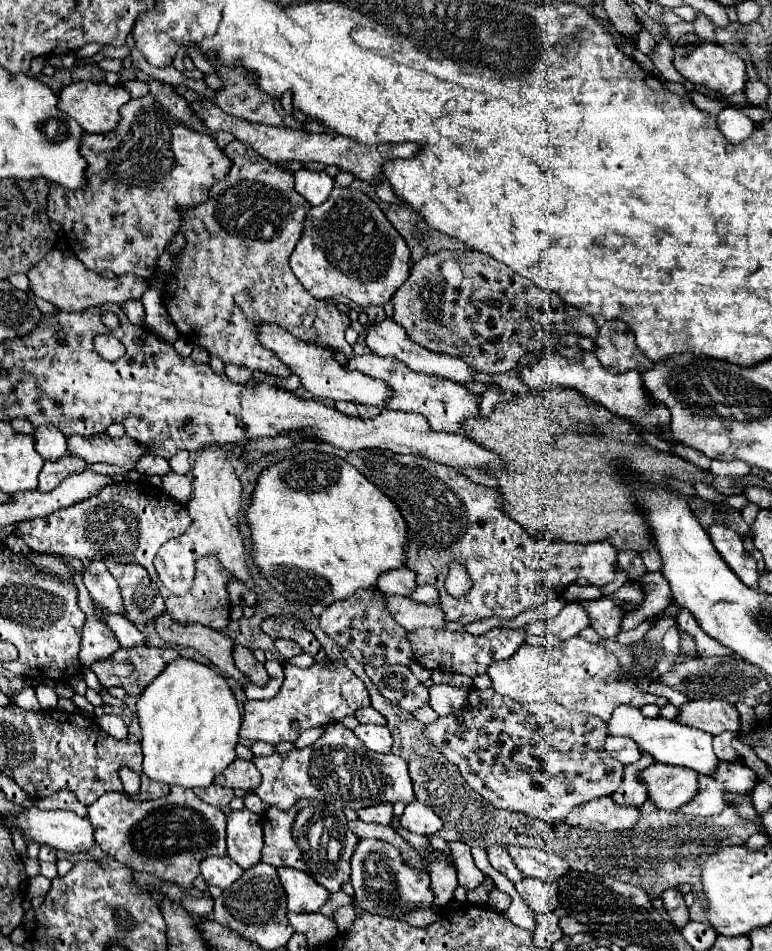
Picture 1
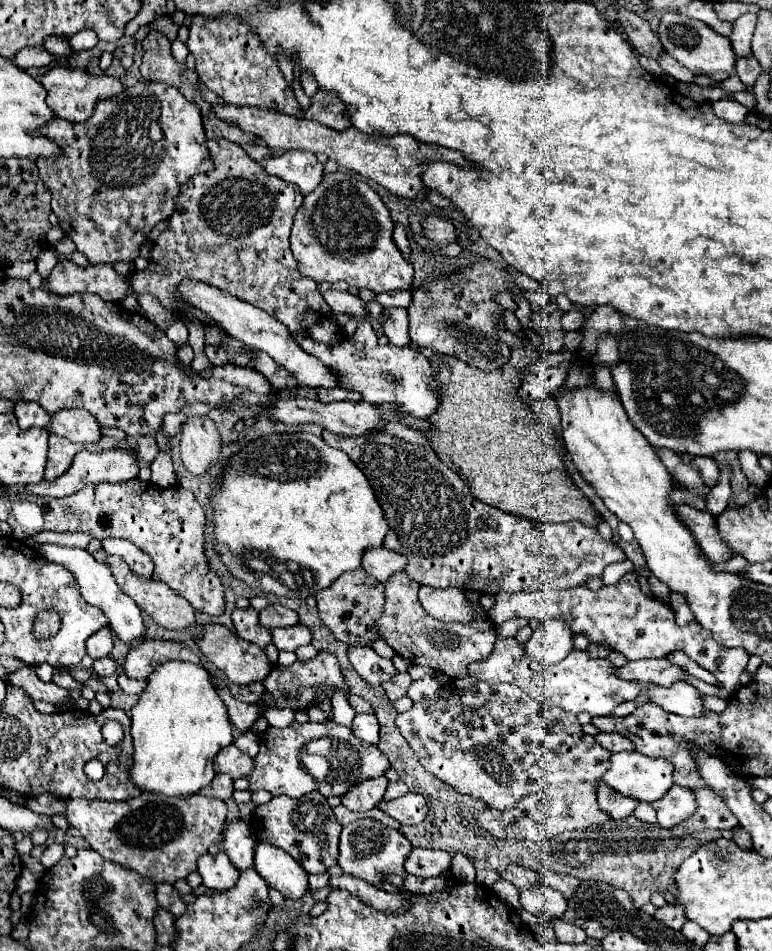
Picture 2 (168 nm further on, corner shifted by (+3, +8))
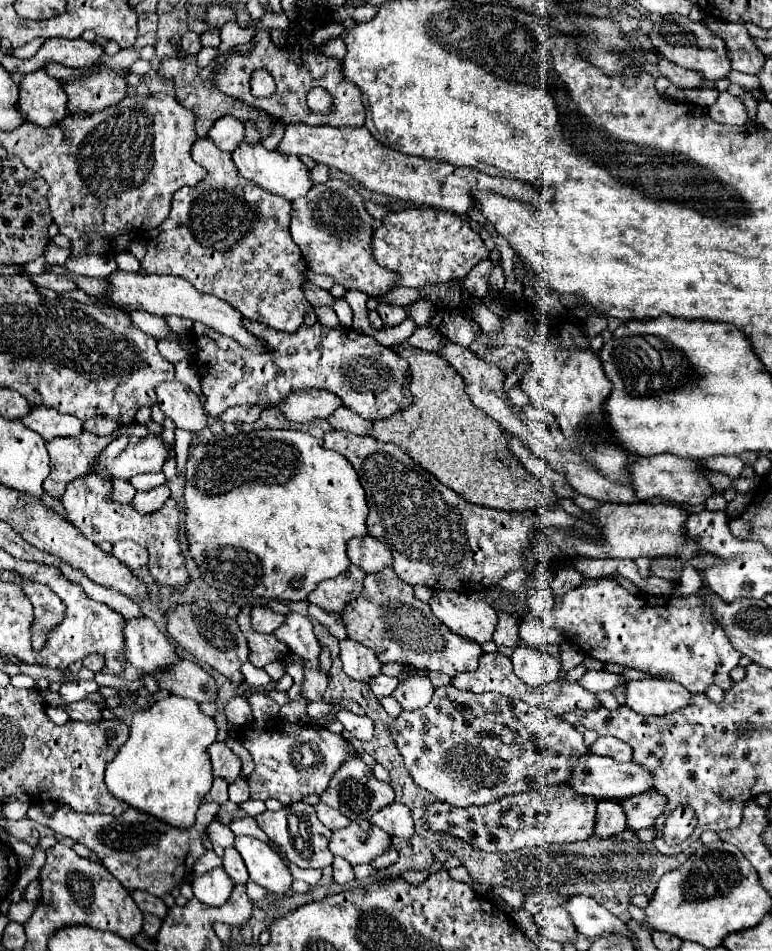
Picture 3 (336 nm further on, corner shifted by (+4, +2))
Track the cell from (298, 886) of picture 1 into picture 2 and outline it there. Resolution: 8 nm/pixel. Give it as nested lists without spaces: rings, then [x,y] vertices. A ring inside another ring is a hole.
[[[258,842],[254,850],[254,870],[266,880],[266,884],[282,896],[298,900],[308,890],[308,874],[304,868],[278,846]]]

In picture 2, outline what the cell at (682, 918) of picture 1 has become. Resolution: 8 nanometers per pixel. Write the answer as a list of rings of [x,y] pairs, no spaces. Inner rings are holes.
[[[666,904],[662,908],[658,908],[656,912],[656,920],[662,922],[664,926],[672,928],[672,930],[680,930],[682,924],[686,922],[686,916],[684,916],[684,908],[678,906],[678,904]]]

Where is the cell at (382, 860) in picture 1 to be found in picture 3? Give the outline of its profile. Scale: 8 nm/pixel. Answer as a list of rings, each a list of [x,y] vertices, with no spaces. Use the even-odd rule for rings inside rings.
[[[367,820],[351,822],[351,826],[333,832],[329,850],[345,858],[351,866],[371,864],[377,856],[391,848],[391,836]]]

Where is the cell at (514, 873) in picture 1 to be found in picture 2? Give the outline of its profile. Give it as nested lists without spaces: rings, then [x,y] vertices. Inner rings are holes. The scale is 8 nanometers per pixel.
[[[508,866],[504,872],[502,872],[502,878],[512,882],[518,890],[522,888],[532,888],[536,884],[542,884],[540,876],[536,872],[530,872],[530,870],[524,870],[520,866]]]

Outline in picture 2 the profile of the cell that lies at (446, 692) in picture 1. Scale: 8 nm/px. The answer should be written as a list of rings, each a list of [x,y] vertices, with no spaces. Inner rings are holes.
[[[426,676],[426,678],[422,678],[422,680],[412,682],[412,684],[410,684],[410,688],[408,688],[408,692],[406,692],[406,696],[408,696],[410,700],[418,702],[418,700],[424,700],[424,698],[436,696],[438,688],[440,688],[438,680],[436,680],[434,676]]]

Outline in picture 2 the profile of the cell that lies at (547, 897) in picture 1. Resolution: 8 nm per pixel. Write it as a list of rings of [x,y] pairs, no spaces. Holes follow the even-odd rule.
[[[534,886],[528,890],[520,890],[520,904],[526,912],[538,916],[540,920],[552,920],[552,918],[562,918],[562,914],[568,908],[566,898],[544,886]]]

